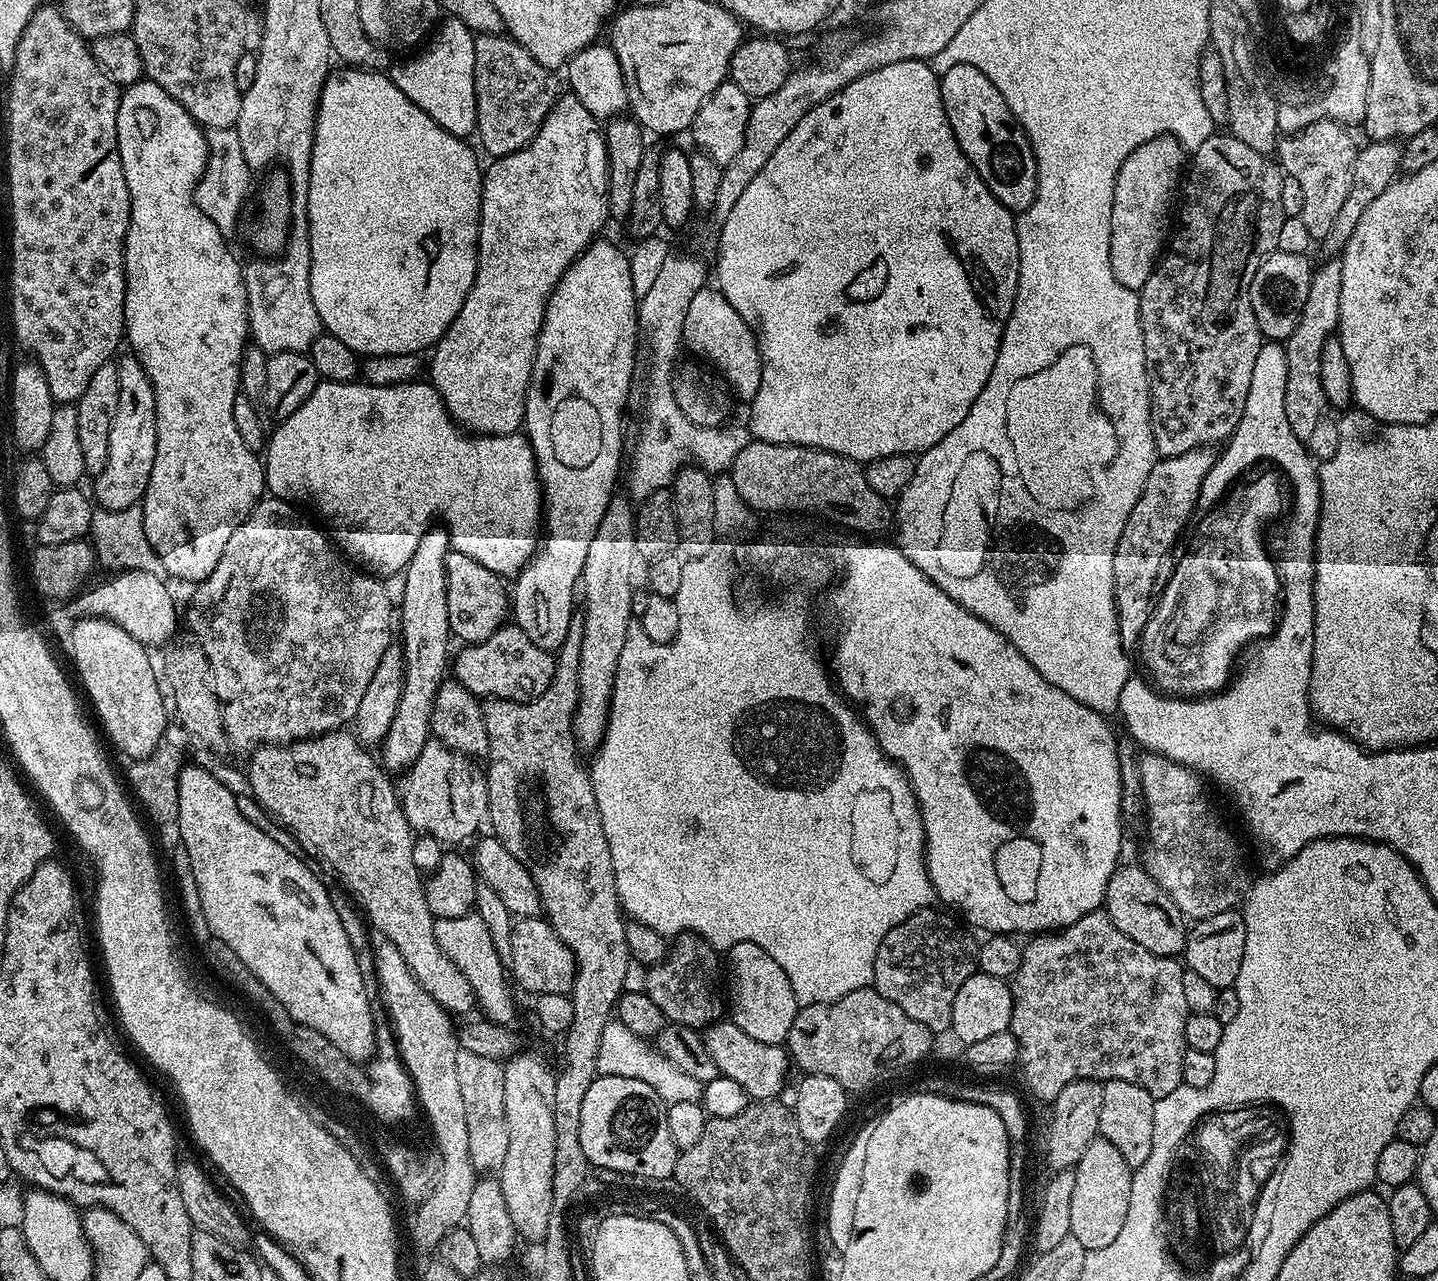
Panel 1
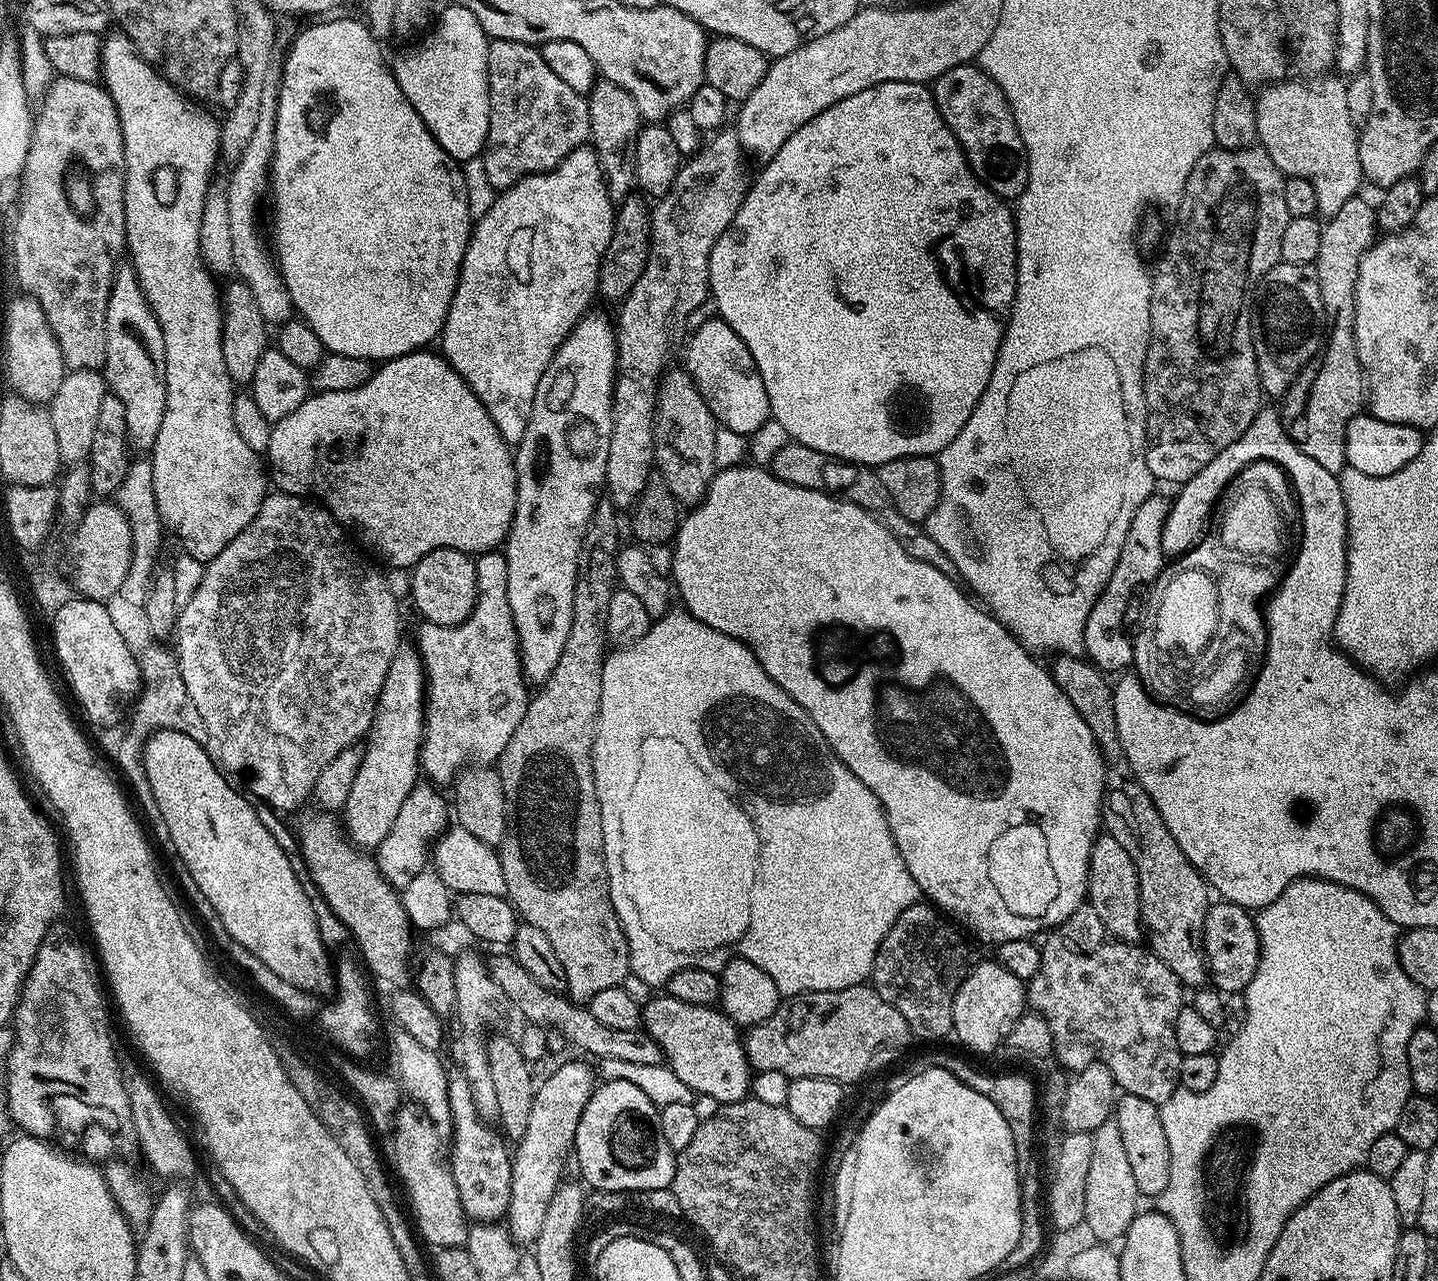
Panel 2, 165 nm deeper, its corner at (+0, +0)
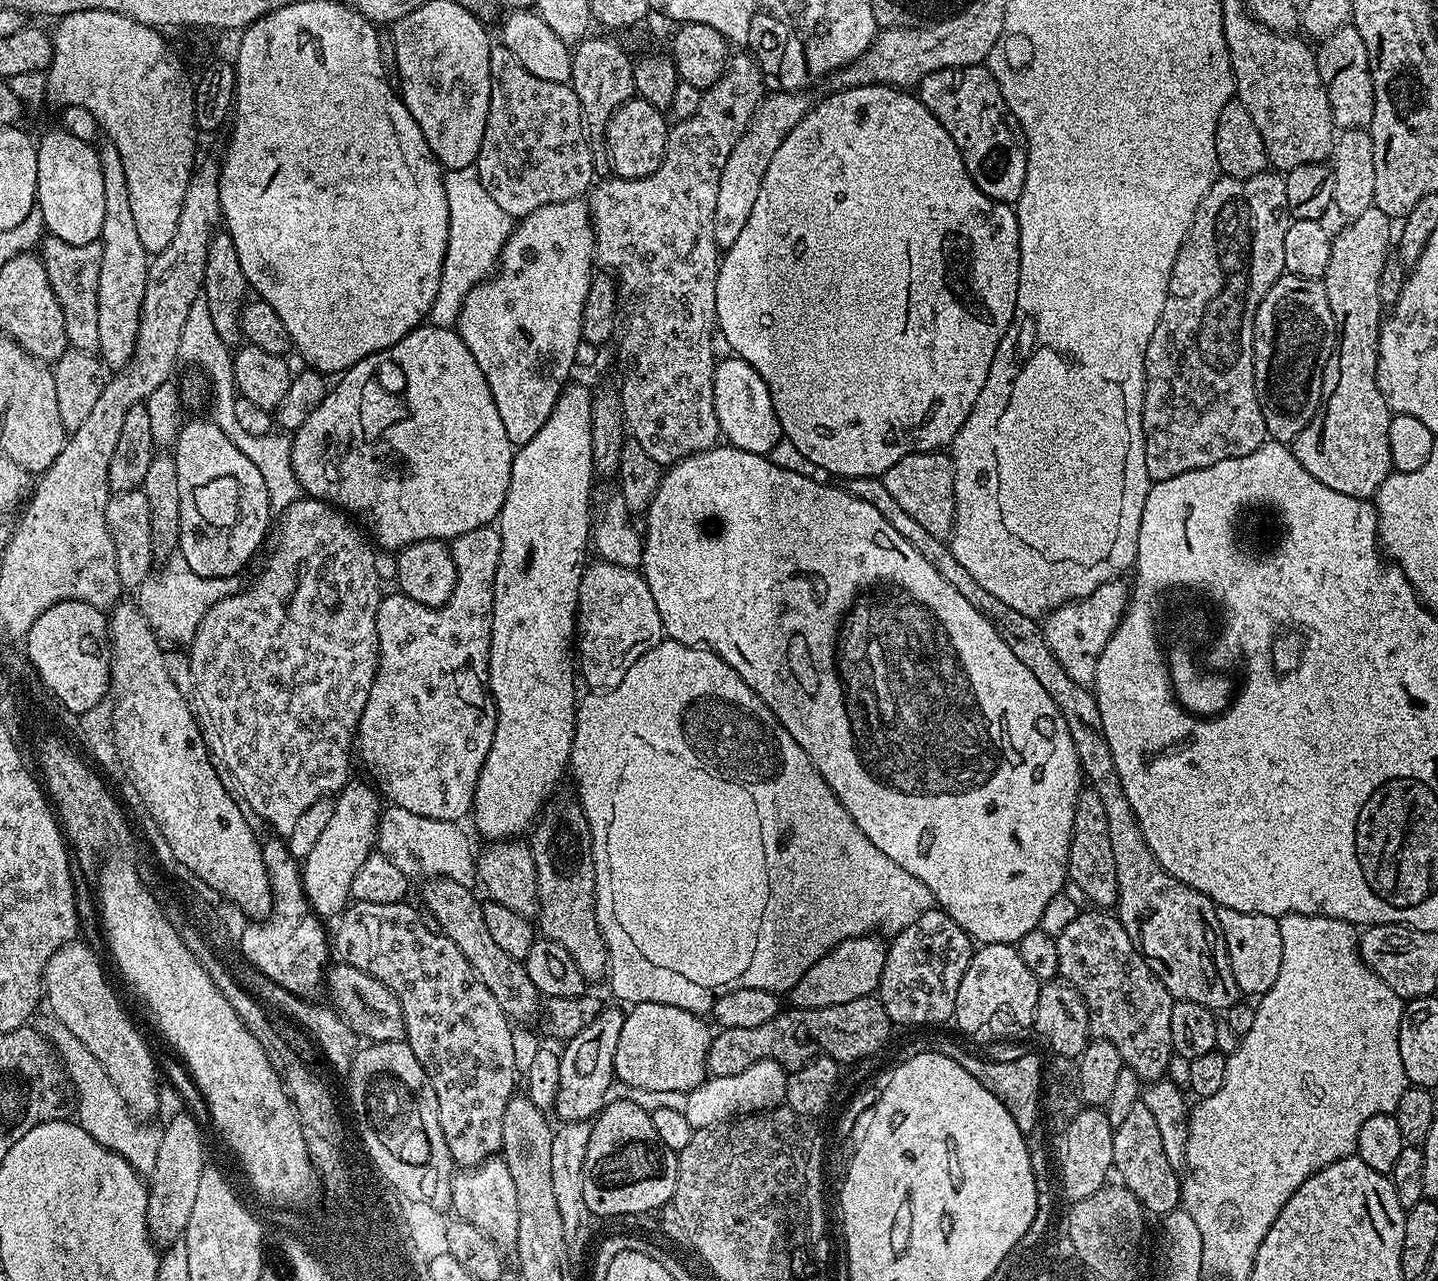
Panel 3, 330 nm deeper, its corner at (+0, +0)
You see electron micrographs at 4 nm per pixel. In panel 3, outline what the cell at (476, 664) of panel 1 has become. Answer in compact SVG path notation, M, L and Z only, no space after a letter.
M487 524L478 530L470 530L456 537L450 544L454 566L456 567L456 585L454 594L441 608L427 608L403 594L385 595L378 606L378 650L380 661L376 667L376 681L370 686L370 698L366 698L366 710L362 710L360 724L356 728L354 752L364 763L364 768L373 776L379 795L389 805L410 810L410 814L422 814L422 818L438 818L460 822L472 811L472 798L478 784L478 774L486 762L486 754L490 754L490 742L494 742L496 729L496 704L492 701L492 693L488 690L488 655L490 654L490 638L492 637L492 607L494 606L494 578L498 574L498 562L502 554L502 538L499 527Z

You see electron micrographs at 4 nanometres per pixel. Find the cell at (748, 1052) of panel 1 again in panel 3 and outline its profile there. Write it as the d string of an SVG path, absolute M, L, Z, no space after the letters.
M662 1002L631 1005L614 1050L615 1079L628 1086L638 1086L638 1090L694 1091L709 1075L706 1054L714 1032L708 1029L709 1021L705 1020L690 1010L678 1010L678 1006L666 1006Z

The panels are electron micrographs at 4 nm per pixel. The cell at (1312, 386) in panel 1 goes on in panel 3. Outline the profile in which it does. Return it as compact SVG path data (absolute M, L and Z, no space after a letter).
M1374 206L1349 219L1345 224L1345 228L1340 233L1337 231L1332 237L1330 266L1326 266L1326 274L1322 277L1326 298L1330 302L1332 317L1336 319L1338 329L1338 351L1334 356L1334 371L1325 383L1319 410L1302 430L1302 434L1298 434L1296 439L1291 441L1290 447L1298 462L1302 462L1304 469L1315 480L1322 482L1322 486L1330 486L1330 490L1338 490L1338 494L1350 494L1350 498L1367 500L1375 497L1382 482L1386 482L1386 478L1394 471L1392 465L1394 449L1392 439L1388 437L1393 413L1376 381L1378 342L1382 323L1382 305L1378 286L1382 282L1382 270L1389 258L1390 245L1394 240L1394 224L1389 216L1382 214L1382 210Z

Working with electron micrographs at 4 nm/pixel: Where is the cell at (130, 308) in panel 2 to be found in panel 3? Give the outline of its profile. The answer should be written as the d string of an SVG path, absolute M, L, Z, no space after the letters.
M104 142L104 145L99 145L98 151L106 198L106 214L103 215L98 241L102 246L102 266L98 274L98 355L109 369L119 370L134 354L142 300L146 298L150 252L142 246L138 229L134 227L134 213L130 211L130 186L126 186L126 166L122 166L118 146Z

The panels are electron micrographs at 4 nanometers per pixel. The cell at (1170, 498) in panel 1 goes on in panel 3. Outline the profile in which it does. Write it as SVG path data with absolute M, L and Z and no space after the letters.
M1120 578L1106 582L1098 586L1094 594L1063 604L1061 608L1043 617L1042 627L1046 642L1050 650L1054 650L1054 658L1062 662L1066 674L1070 674L1074 682L1085 686L1095 685L1098 658L1102 650L1106 650L1106 642L1110 642L1114 630L1118 630L1124 611L1128 608L1130 588L1124 582Z

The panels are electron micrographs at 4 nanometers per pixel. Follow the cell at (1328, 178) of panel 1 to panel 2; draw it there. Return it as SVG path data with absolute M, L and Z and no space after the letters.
M1332 74L1319 78L1282 79L1259 89L1256 102L1256 138L1259 147L1278 166L1285 177L1306 178L1314 186L1317 195L1317 213L1324 218L1338 214L1343 203L1359 193L1364 180L1364 171L1358 162L1360 137L1358 126L1351 121L1349 107L1346 106L1347 83Z

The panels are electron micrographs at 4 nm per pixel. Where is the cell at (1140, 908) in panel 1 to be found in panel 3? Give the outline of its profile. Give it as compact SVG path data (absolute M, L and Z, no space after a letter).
M1090 786L1080 793L1074 810L1074 830L1068 851L1068 880L1082 890L1085 901L1100 910L1108 910L1118 898L1118 874L1114 866L1114 850L1110 846L1110 822L1106 822L1106 806Z

